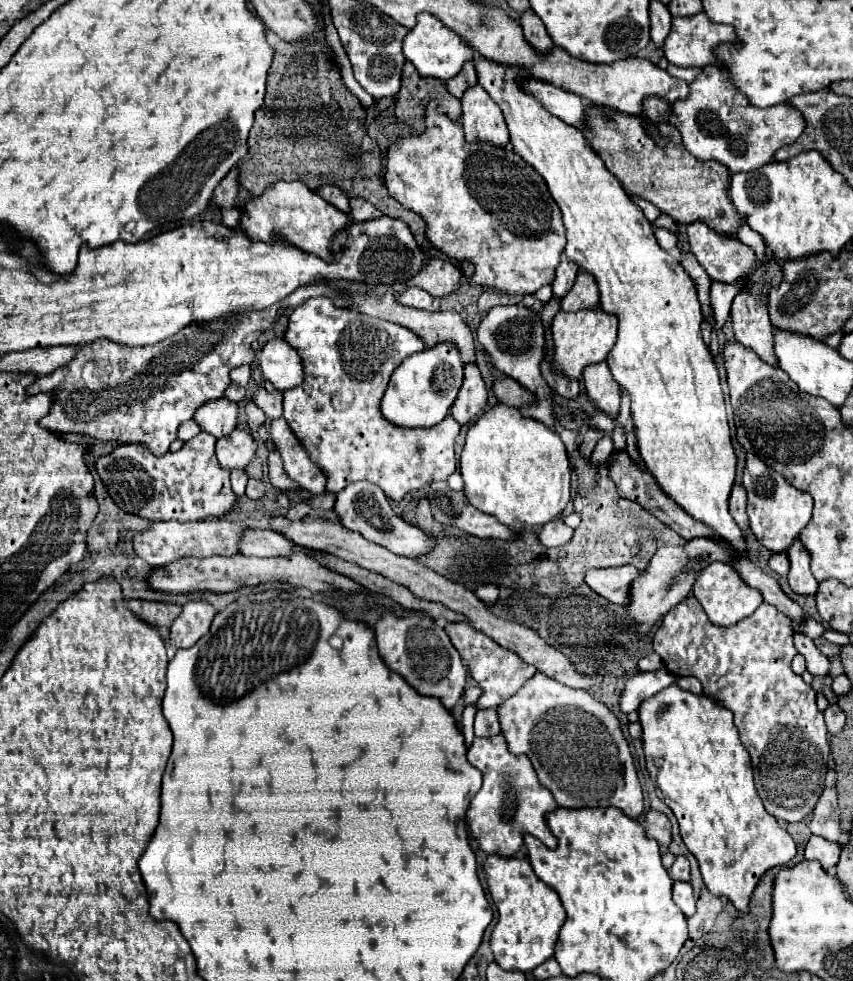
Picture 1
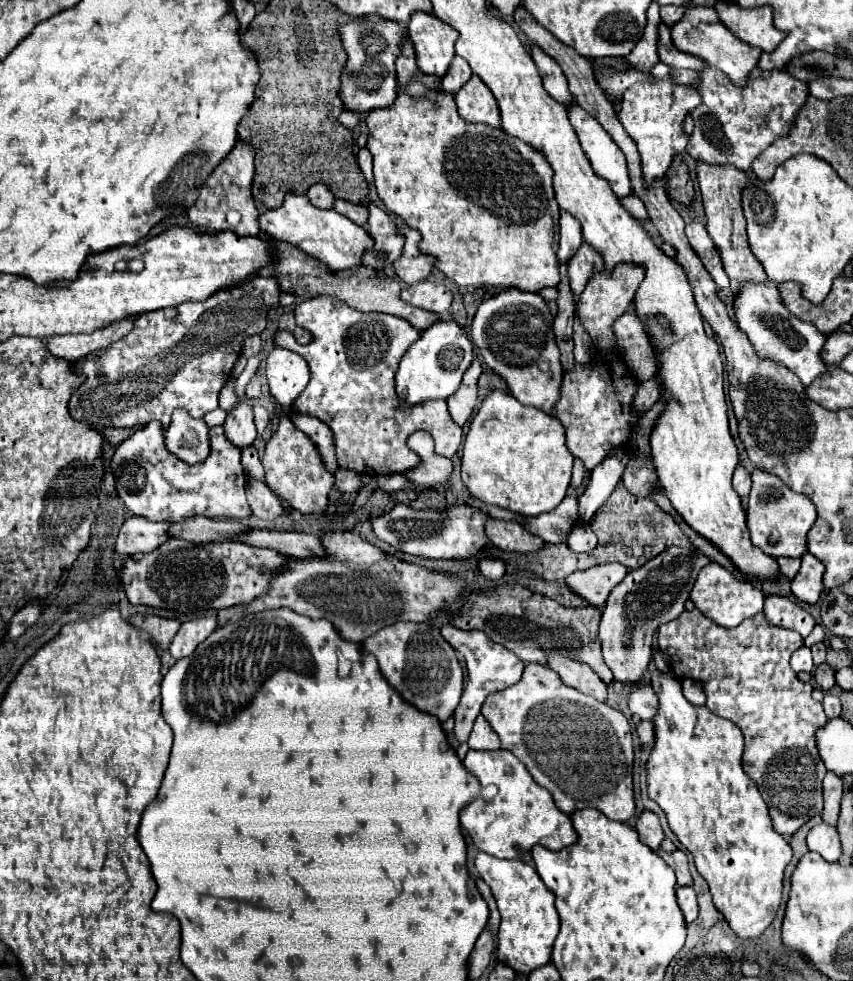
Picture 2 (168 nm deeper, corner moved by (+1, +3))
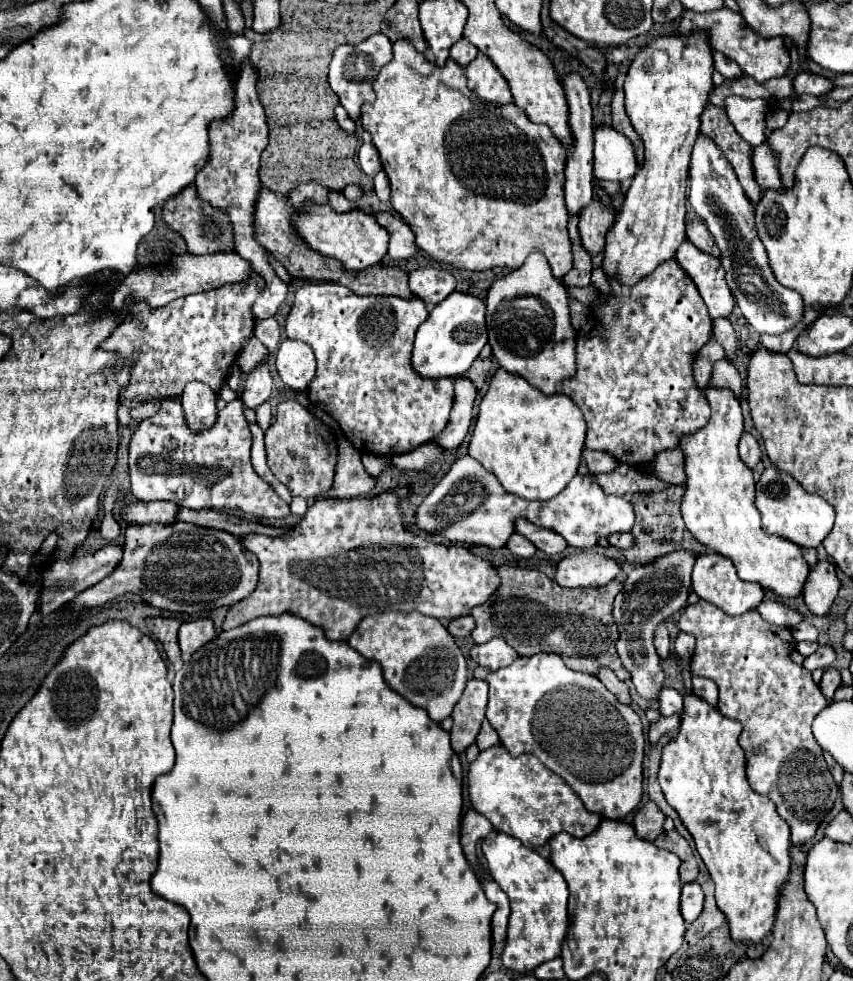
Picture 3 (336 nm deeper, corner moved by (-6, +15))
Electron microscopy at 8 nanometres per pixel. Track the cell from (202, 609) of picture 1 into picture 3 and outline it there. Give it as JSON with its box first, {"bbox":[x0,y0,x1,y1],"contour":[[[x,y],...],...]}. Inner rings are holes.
{"bbox":[179,617,215,655],"contour":[[[199,617],[199,619],[193,619],[193,621],[185,621],[179,629],[181,653],[191,655],[201,645],[211,641],[213,635],[215,635],[215,629],[213,629],[213,619],[211,617]]]}

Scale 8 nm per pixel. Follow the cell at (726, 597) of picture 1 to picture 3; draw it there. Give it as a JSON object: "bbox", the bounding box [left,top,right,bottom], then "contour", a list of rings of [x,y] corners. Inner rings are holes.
{"bbox":[693,553,765,615],"contour":[[[719,553],[699,555],[697,557],[695,567],[693,567],[693,591],[701,599],[717,605],[727,615],[741,615],[741,613],[745,613],[749,609],[757,609],[759,603],[765,597],[763,587],[759,583],[749,583],[749,581],[739,579],[737,573],[735,573],[735,565],[727,557],[719,555]]]}

